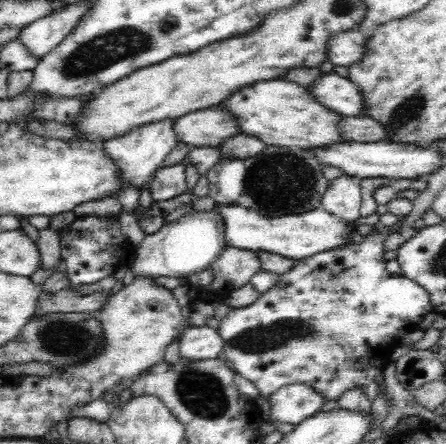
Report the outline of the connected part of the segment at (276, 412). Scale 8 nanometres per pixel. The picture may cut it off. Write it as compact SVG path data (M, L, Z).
M302 382L282 386L266 399L270 400L270 421L293 425L314 416L326 403L322 394Z

